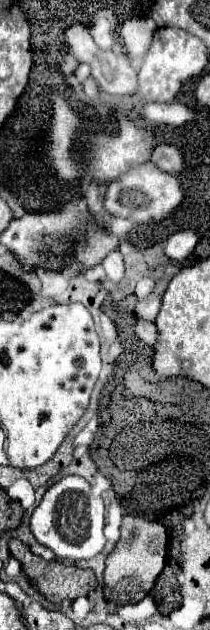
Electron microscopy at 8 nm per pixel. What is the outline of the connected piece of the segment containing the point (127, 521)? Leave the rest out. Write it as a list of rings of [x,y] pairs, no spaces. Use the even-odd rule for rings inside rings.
[[[126,514],[122,518],[120,530],[122,536],[116,548],[106,556],[106,568],[104,568],[104,598],[114,606],[136,604],[144,598],[144,594],[152,590],[158,574],[164,568],[166,542],[168,542],[164,524],[134,514]]]

